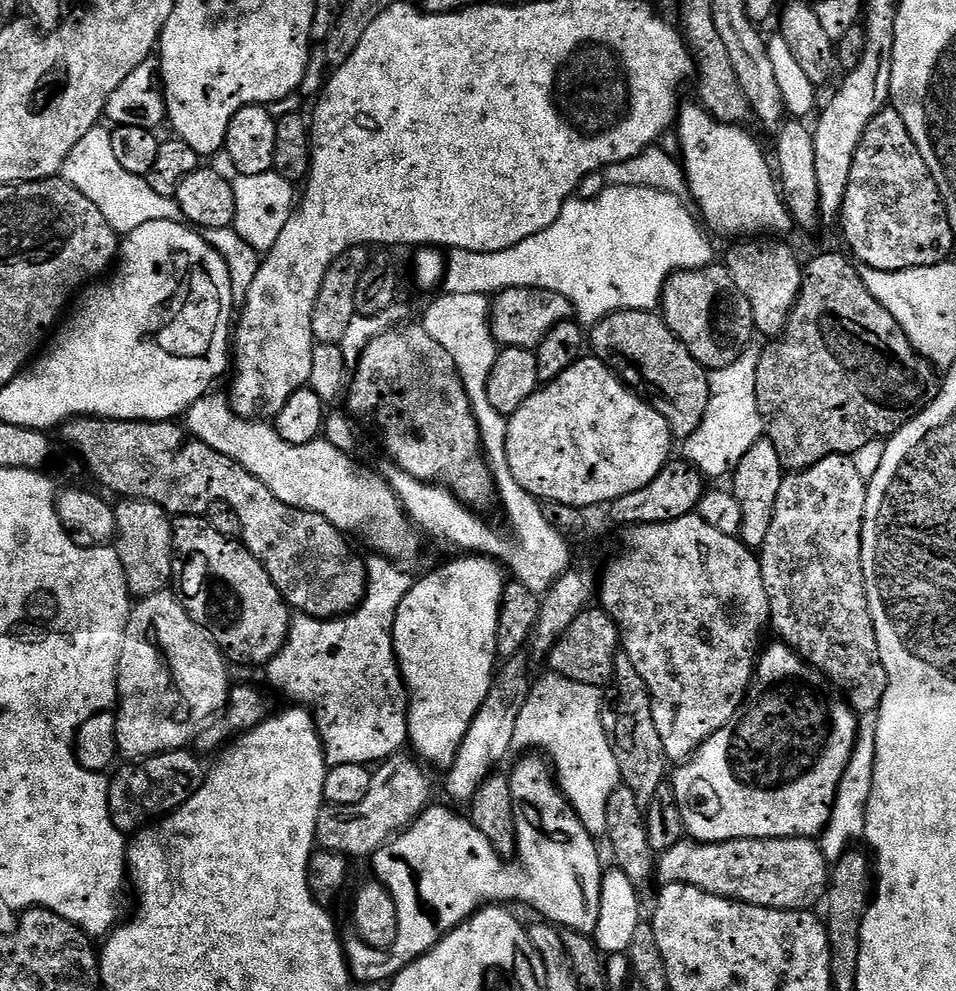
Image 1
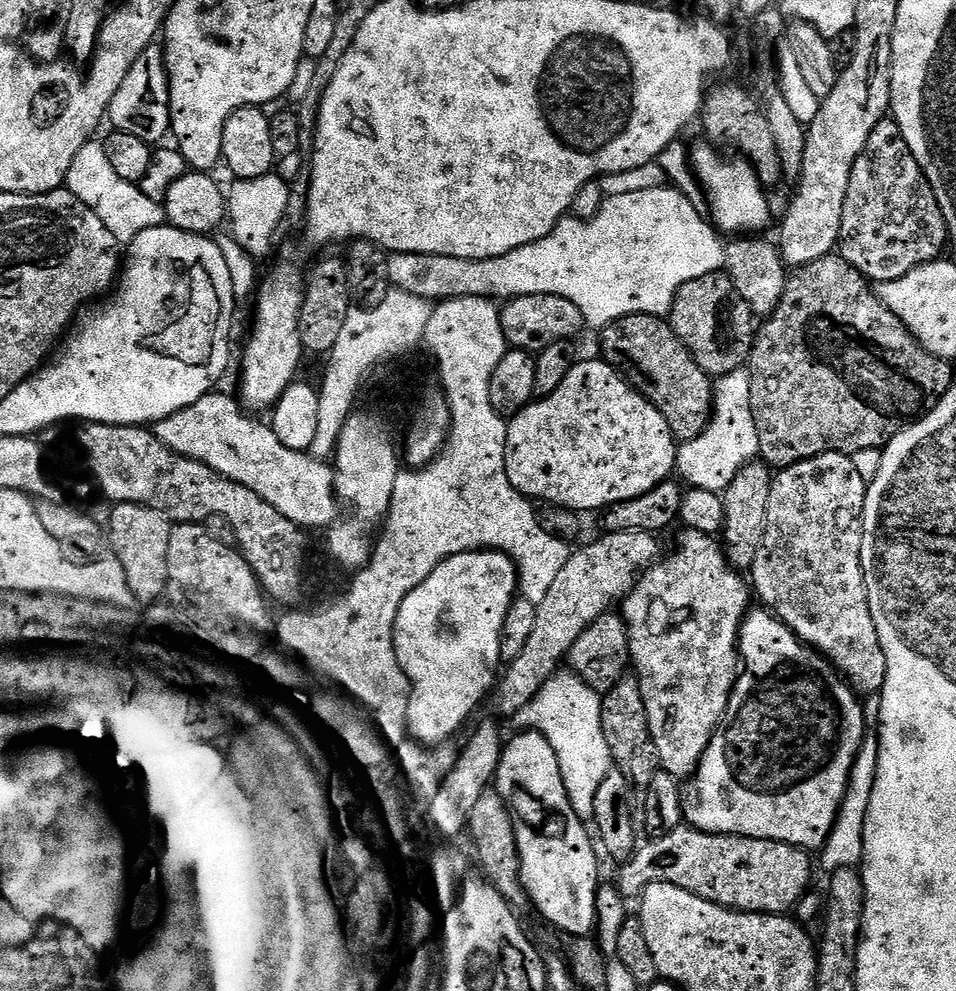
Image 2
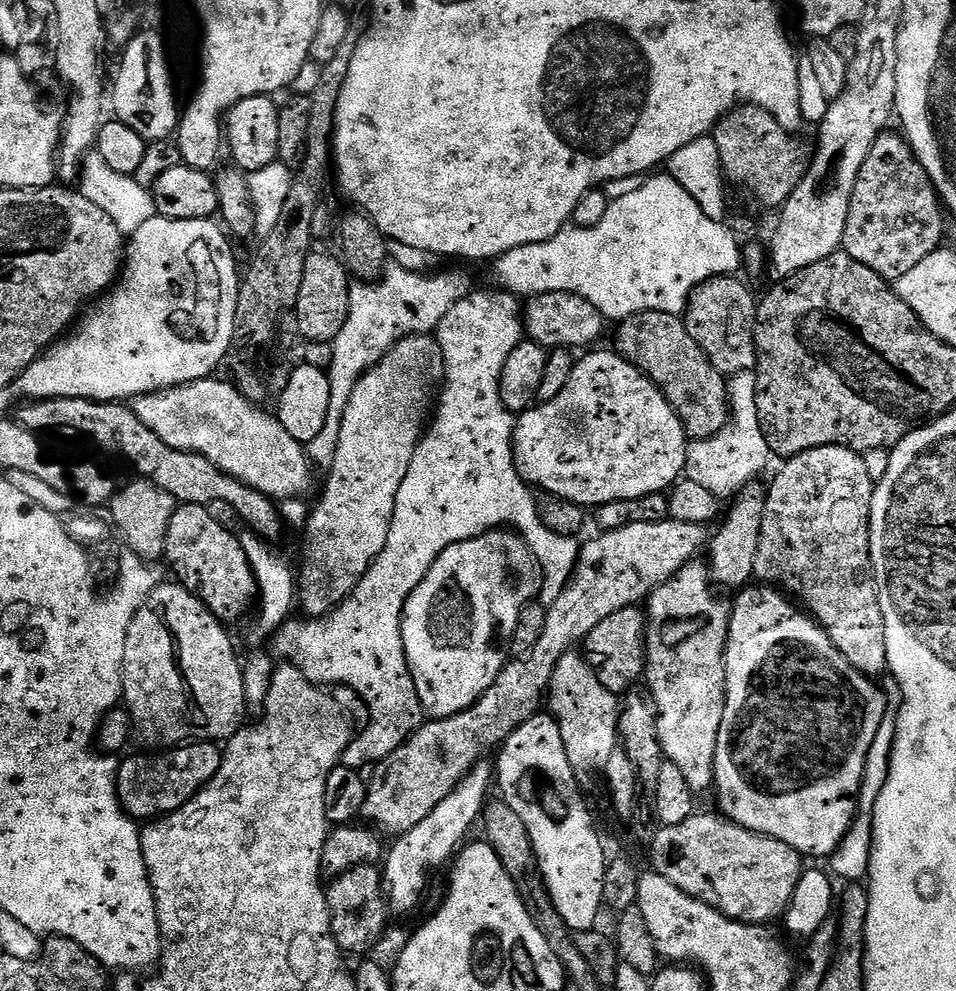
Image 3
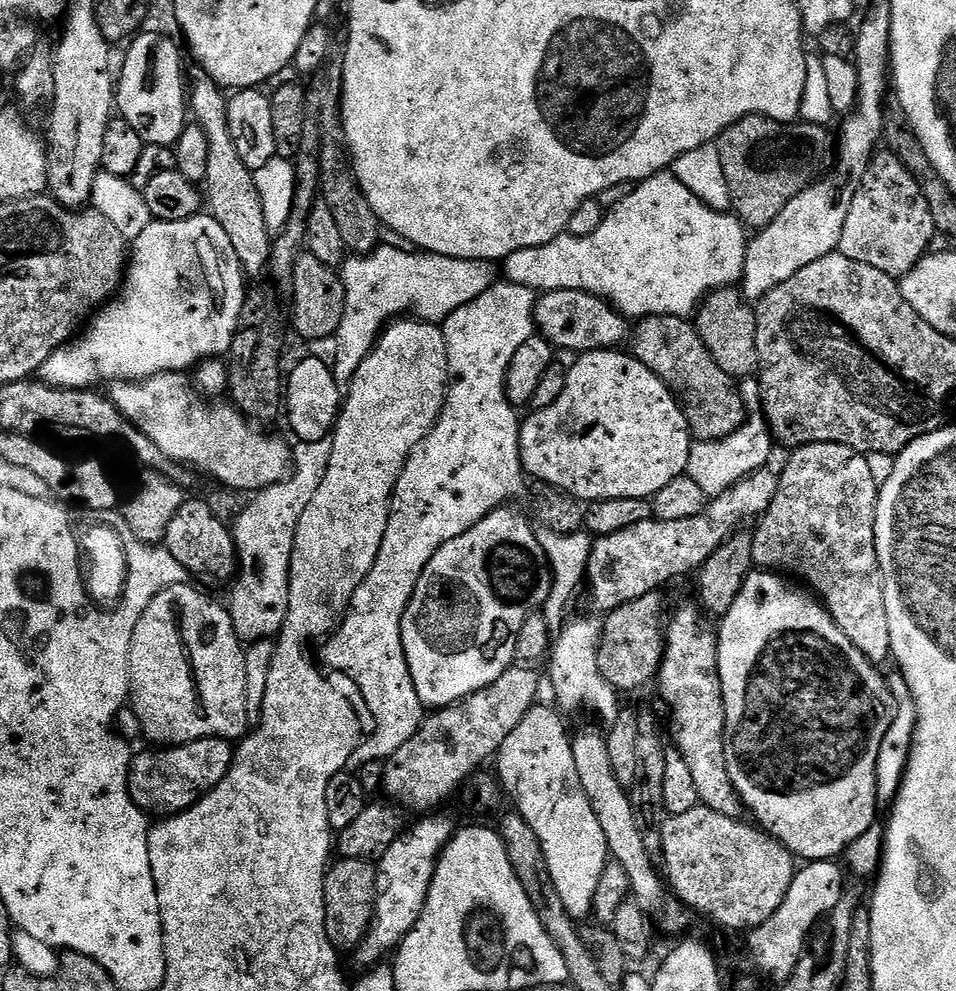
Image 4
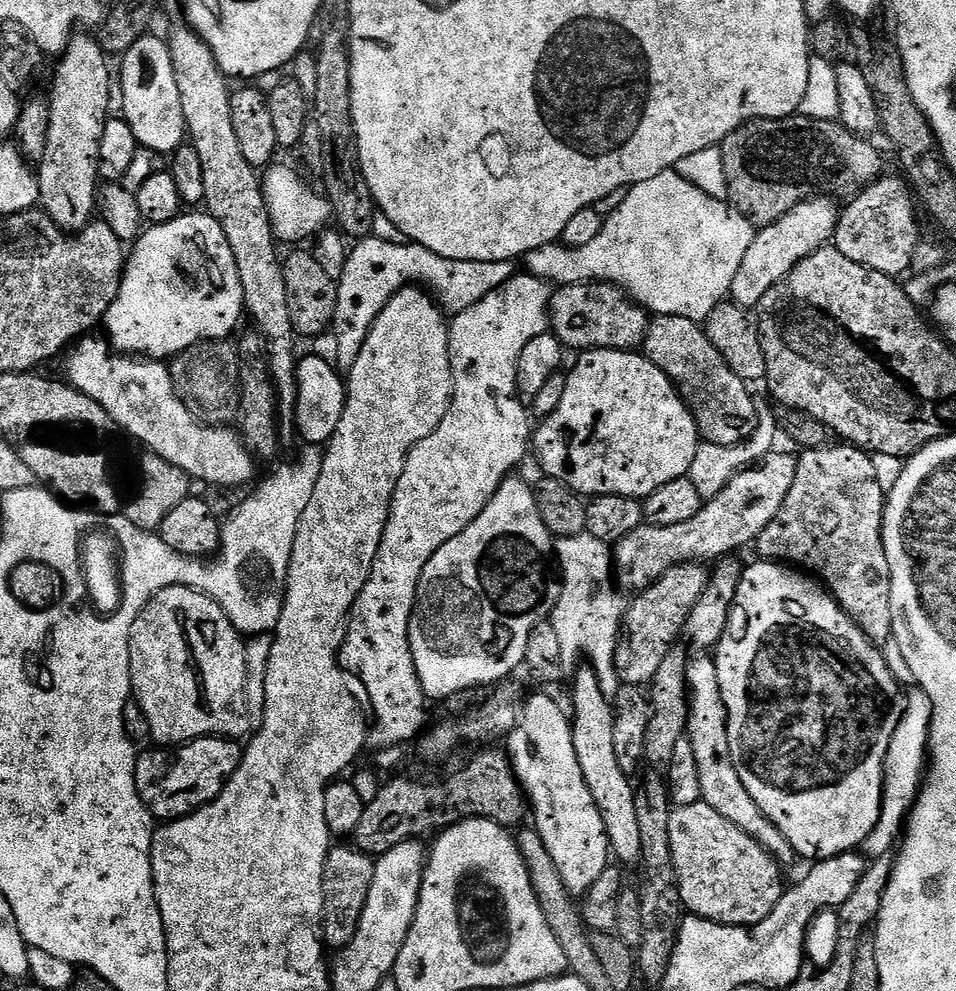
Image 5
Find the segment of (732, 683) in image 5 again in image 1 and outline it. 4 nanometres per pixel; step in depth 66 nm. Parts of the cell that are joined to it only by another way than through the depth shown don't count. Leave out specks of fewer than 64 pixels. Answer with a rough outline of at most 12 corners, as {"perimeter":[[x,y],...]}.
{"perimeter":[[796,649],[671,773],[701,844],[819,837],[857,713]]}

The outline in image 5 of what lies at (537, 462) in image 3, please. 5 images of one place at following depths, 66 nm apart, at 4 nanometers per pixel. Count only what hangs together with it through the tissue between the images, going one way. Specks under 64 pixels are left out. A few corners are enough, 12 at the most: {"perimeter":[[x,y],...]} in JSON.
{"perimeter":[[593,348],[539,421],[584,498],[687,476],[692,413],[636,350]]}

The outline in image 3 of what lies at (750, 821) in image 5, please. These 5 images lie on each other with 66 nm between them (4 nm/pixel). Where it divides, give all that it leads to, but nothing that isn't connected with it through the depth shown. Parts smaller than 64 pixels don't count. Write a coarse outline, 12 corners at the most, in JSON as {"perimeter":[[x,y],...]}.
{"perimeter":[[697,558],[646,601],[664,759],[711,793],[733,611]]}

